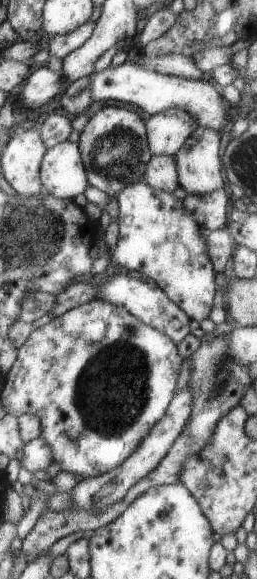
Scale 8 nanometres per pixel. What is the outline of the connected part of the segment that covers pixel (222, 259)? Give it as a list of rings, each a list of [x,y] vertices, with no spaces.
[[[205,227],[201,228],[201,234],[207,242],[207,254],[213,262],[215,272],[222,272],[238,248],[238,244],[233,240],[230,231],[227,228],[221,230],[209,230]]]

